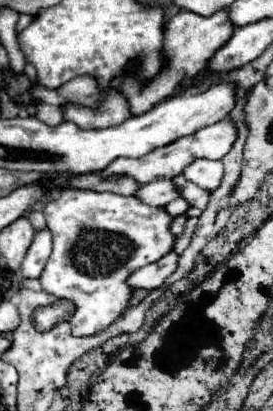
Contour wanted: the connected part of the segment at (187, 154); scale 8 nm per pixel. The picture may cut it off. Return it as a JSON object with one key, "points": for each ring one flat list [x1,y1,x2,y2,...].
{"points":[[222,119,214,125,202,127,196,133,188,135,188,137,180,137,176,143,172,143,172,147,160,147,150,151,144,157,138,159,116,159,116,163,108,165,108,171,124,171,124,175,132,175,134,179,140,179,140,185,148,183,148,179,156,179,156,175,180,175,194,159,222,159,234,145,234,141,238,139,238,129,236,123,232,119]]}

